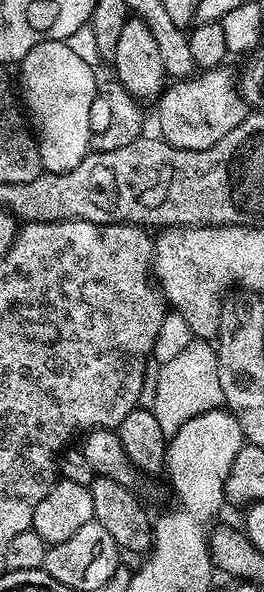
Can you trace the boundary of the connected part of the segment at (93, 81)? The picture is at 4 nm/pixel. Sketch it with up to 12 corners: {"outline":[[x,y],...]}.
{"outline":[[65,40],[20,60],[18,91],[49,175],[90,154],[94,67]]}

